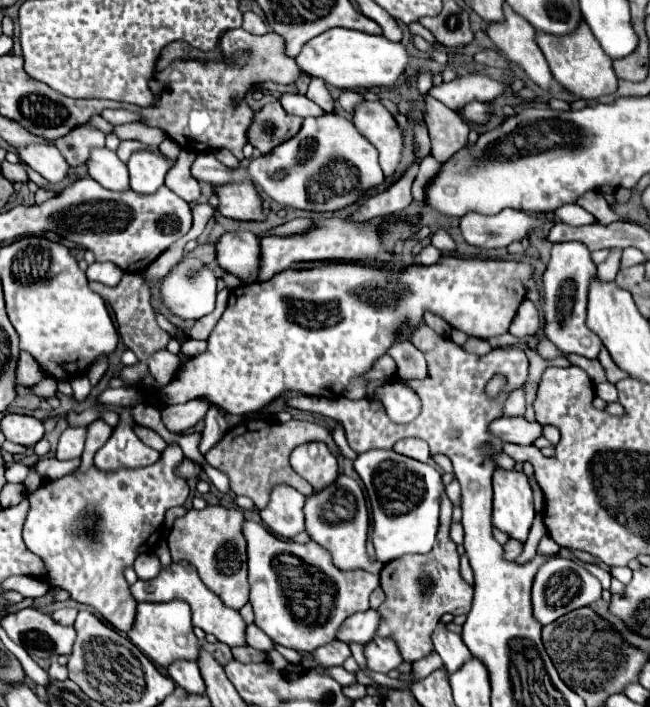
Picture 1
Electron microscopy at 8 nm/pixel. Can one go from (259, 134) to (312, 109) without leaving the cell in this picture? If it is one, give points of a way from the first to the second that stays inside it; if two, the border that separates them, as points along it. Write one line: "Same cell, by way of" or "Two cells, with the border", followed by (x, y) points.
Two cells, with the border (277, 98), (280, 100), (282, 107), (284, 107), (284, 109), (289, 114), (294, 114), (303, 117), (303, 119)

